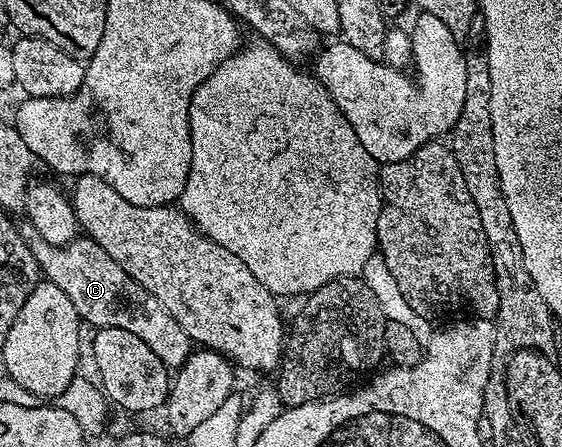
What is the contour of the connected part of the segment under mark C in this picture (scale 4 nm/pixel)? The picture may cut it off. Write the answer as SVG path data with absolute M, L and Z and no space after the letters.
M25 222L19 231L24 240L29 241L29 249L35 258L40 275L50 280L67 298L71 298L71 306L81 316L86 325L93 324L94 329L118 328L128 330L137 335L141 341L151 346L155 358L163 362L166 368L176 370L187 362L191 351L191 341L183 326L167 314L167 310L148 292L143 285L135 282L103 246L99 246L88 238L78 238L69 244L48 244L35 230L35 226Z

